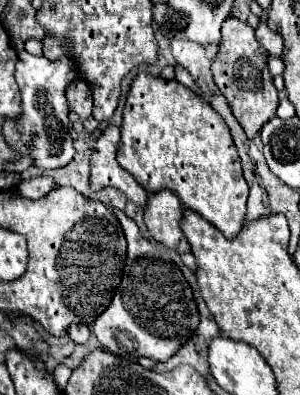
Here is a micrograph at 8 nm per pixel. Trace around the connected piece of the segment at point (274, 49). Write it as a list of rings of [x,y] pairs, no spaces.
[[[262,18],[260,26],[256,28],[256,40],[268,50],[270,56],[280,56],[282,54],[282,38],[280,38],[280,34],[268,30],[266,18]]]

